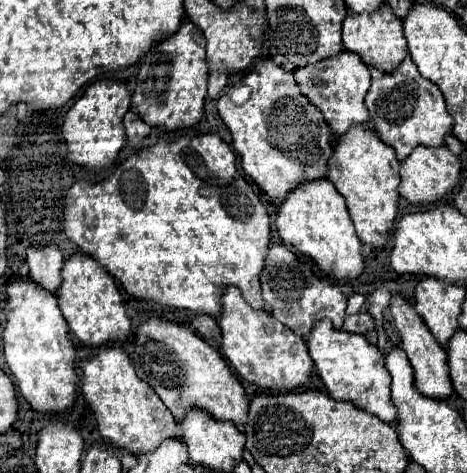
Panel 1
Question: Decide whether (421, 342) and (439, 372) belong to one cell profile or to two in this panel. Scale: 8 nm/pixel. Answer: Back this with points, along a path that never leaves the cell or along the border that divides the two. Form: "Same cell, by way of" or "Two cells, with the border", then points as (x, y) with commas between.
Same cell, by way of (424, 354), (432, 359)

